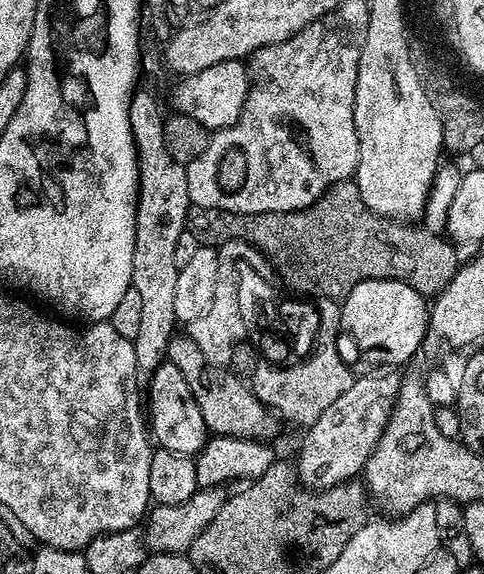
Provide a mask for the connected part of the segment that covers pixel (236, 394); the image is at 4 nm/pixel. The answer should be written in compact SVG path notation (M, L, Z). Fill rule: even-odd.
M175 334L172 337L168 342L166 359L176 366L176 370L180 370L180 374L184 374L184 382L188 382L188 390L192 390L196 406L200 406L200 415L204 417L207 433L273 441L273 436L278 432L278 424L280 425L279 417L253 395L242 378L233 376L229 367L208 363L204 354L200 354L200 346L196 346L188 334Z

